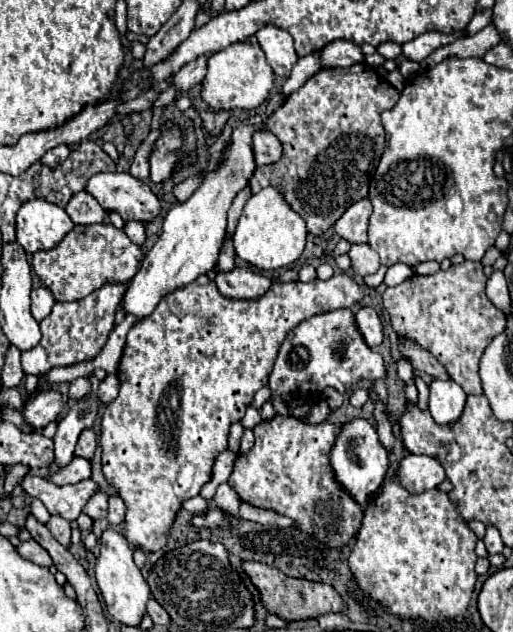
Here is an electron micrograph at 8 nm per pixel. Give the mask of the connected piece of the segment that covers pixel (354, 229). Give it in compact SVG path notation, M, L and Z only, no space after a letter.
M368 199L352 203L344 215L334 223L336 233L348 243L366 243L368 241L368 219L372 215L372 205Z

